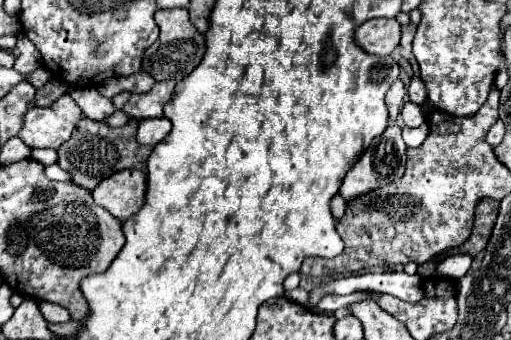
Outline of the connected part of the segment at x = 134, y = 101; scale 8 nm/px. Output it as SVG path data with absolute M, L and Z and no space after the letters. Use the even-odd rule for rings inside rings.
M172 81L154 83L154 87L148 93L132 95L130 101L124 107L124 113L128 113L134 119L160 117L164 105L170 101L172 93L174 93L174 83Z

